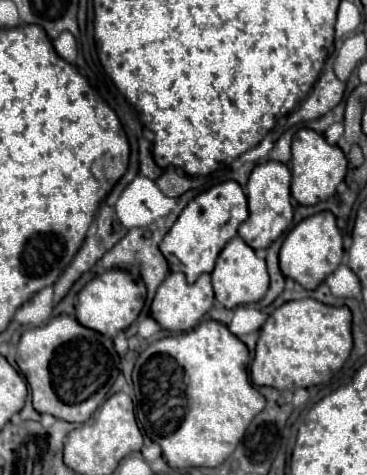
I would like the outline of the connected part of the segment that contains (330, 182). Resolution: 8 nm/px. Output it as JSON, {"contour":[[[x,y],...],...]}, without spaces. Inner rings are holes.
{"contour":[[[310,128],[298,130],[292,140],[292,198],[302,206],[314,206],[322,200],[328,200],[336,192],[336,186],[344,180],[346,166],[348,162],[338,146],[328,144],[322,134]]]}

